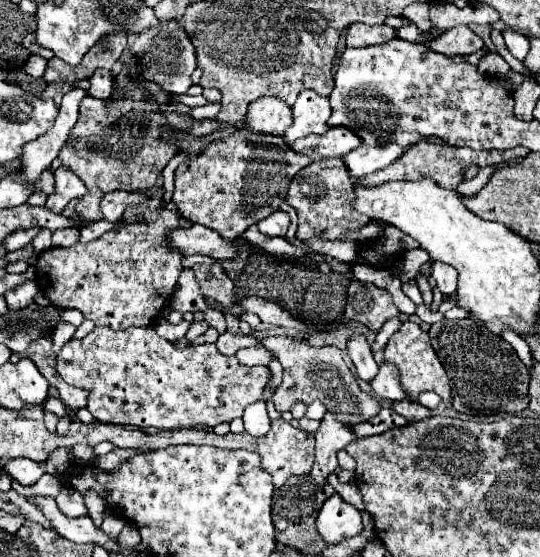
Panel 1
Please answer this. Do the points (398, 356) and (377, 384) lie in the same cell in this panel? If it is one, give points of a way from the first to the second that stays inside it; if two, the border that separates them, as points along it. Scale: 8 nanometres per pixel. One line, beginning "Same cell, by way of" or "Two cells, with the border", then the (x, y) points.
Two cells, with the border (384, 361), (390, 362), (393, 366), (397, 367), (400, 374), (400, 383), (404, 391), (407, 391), (408, 397), (411, 400)

